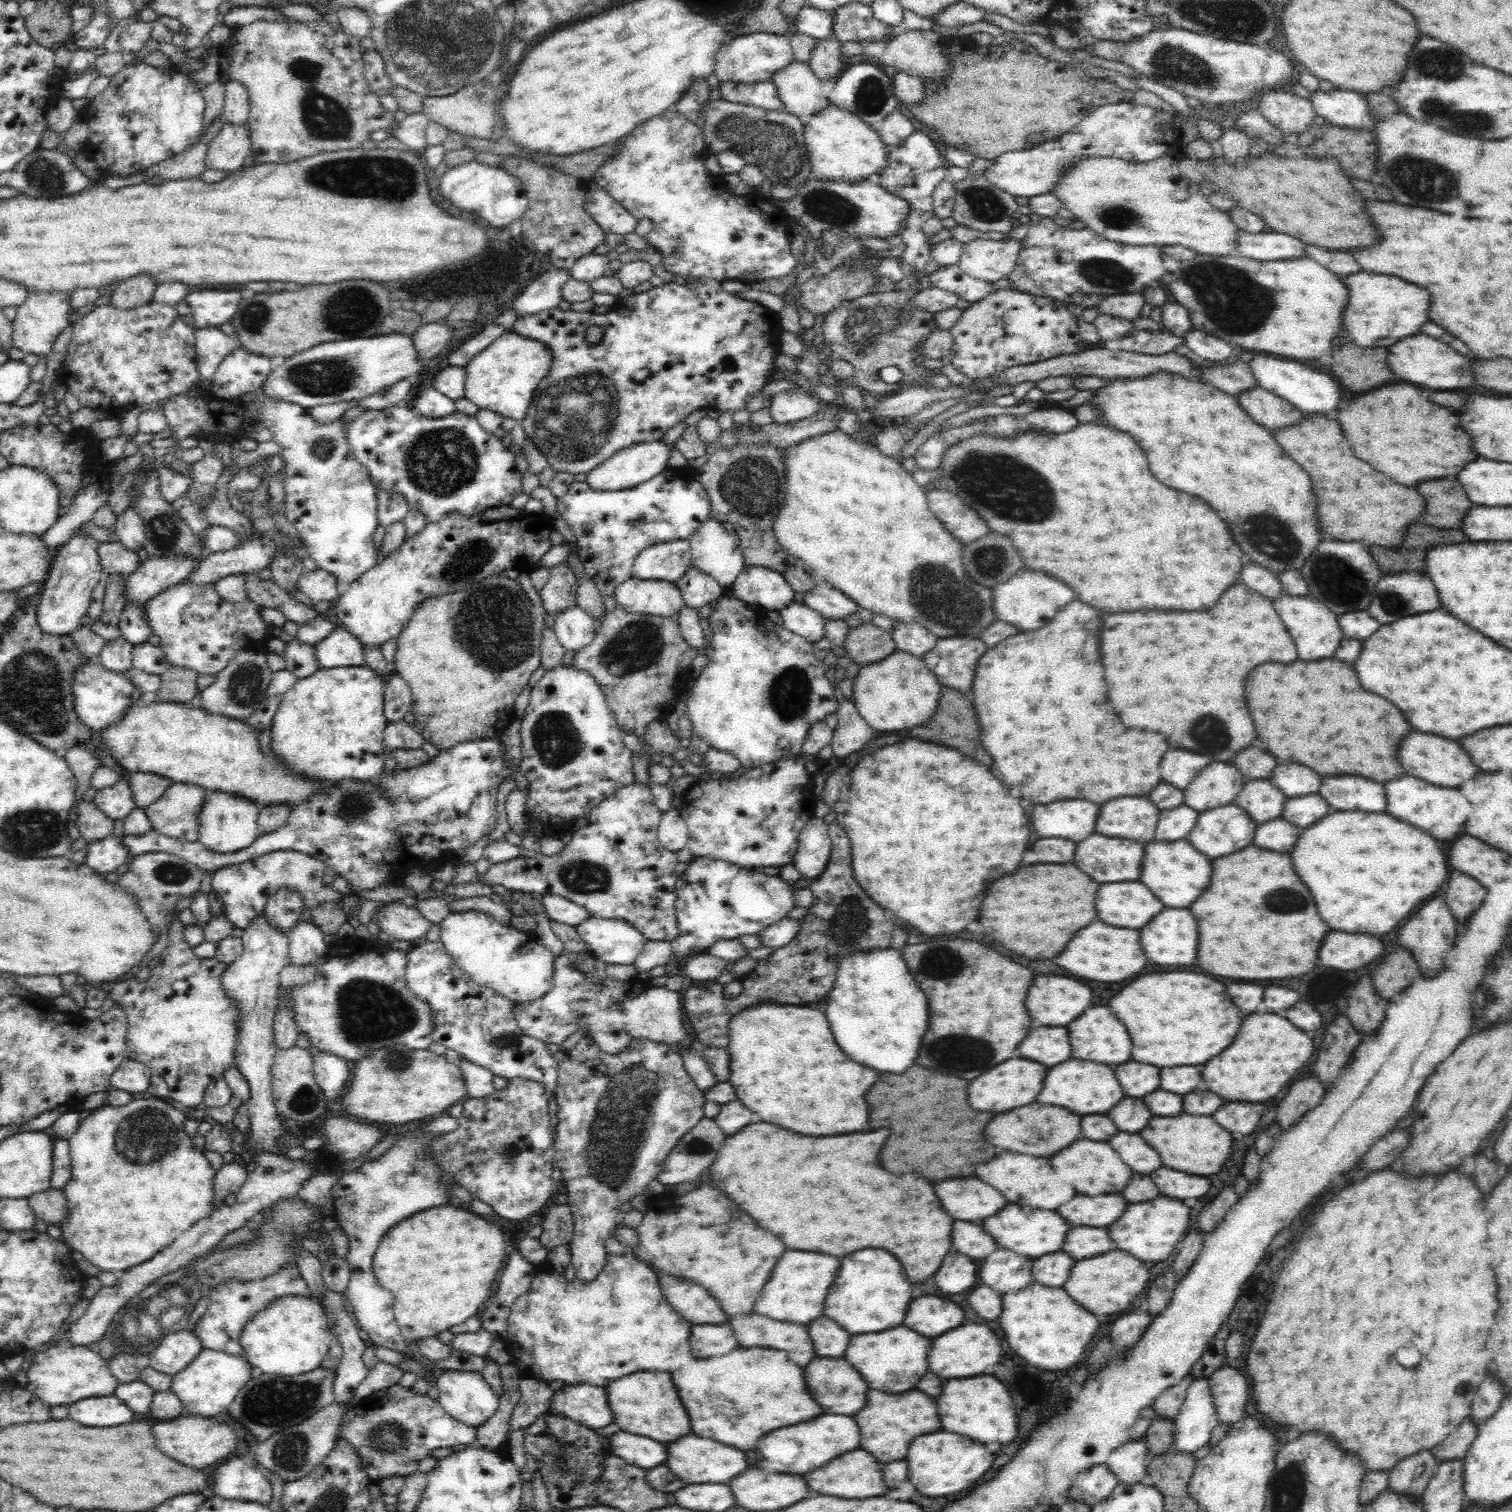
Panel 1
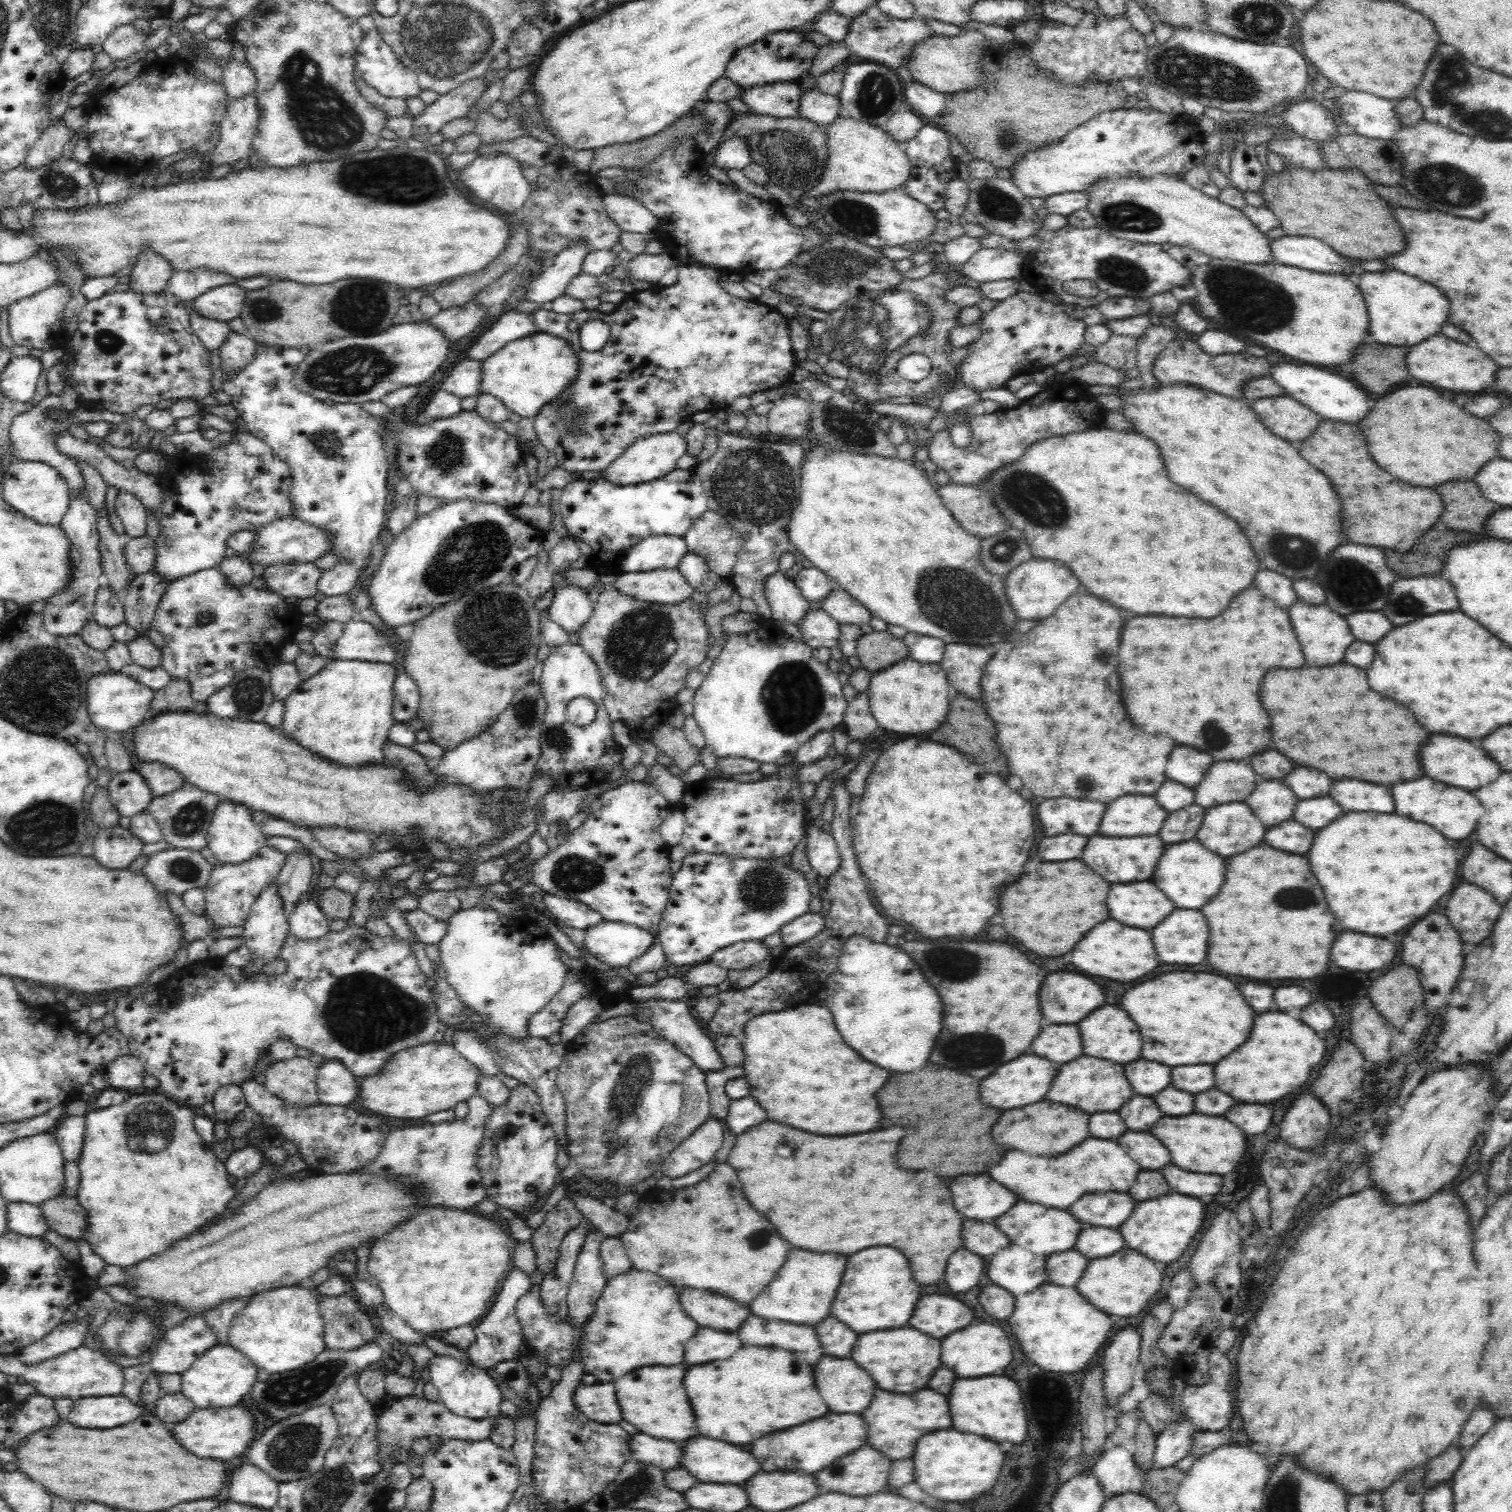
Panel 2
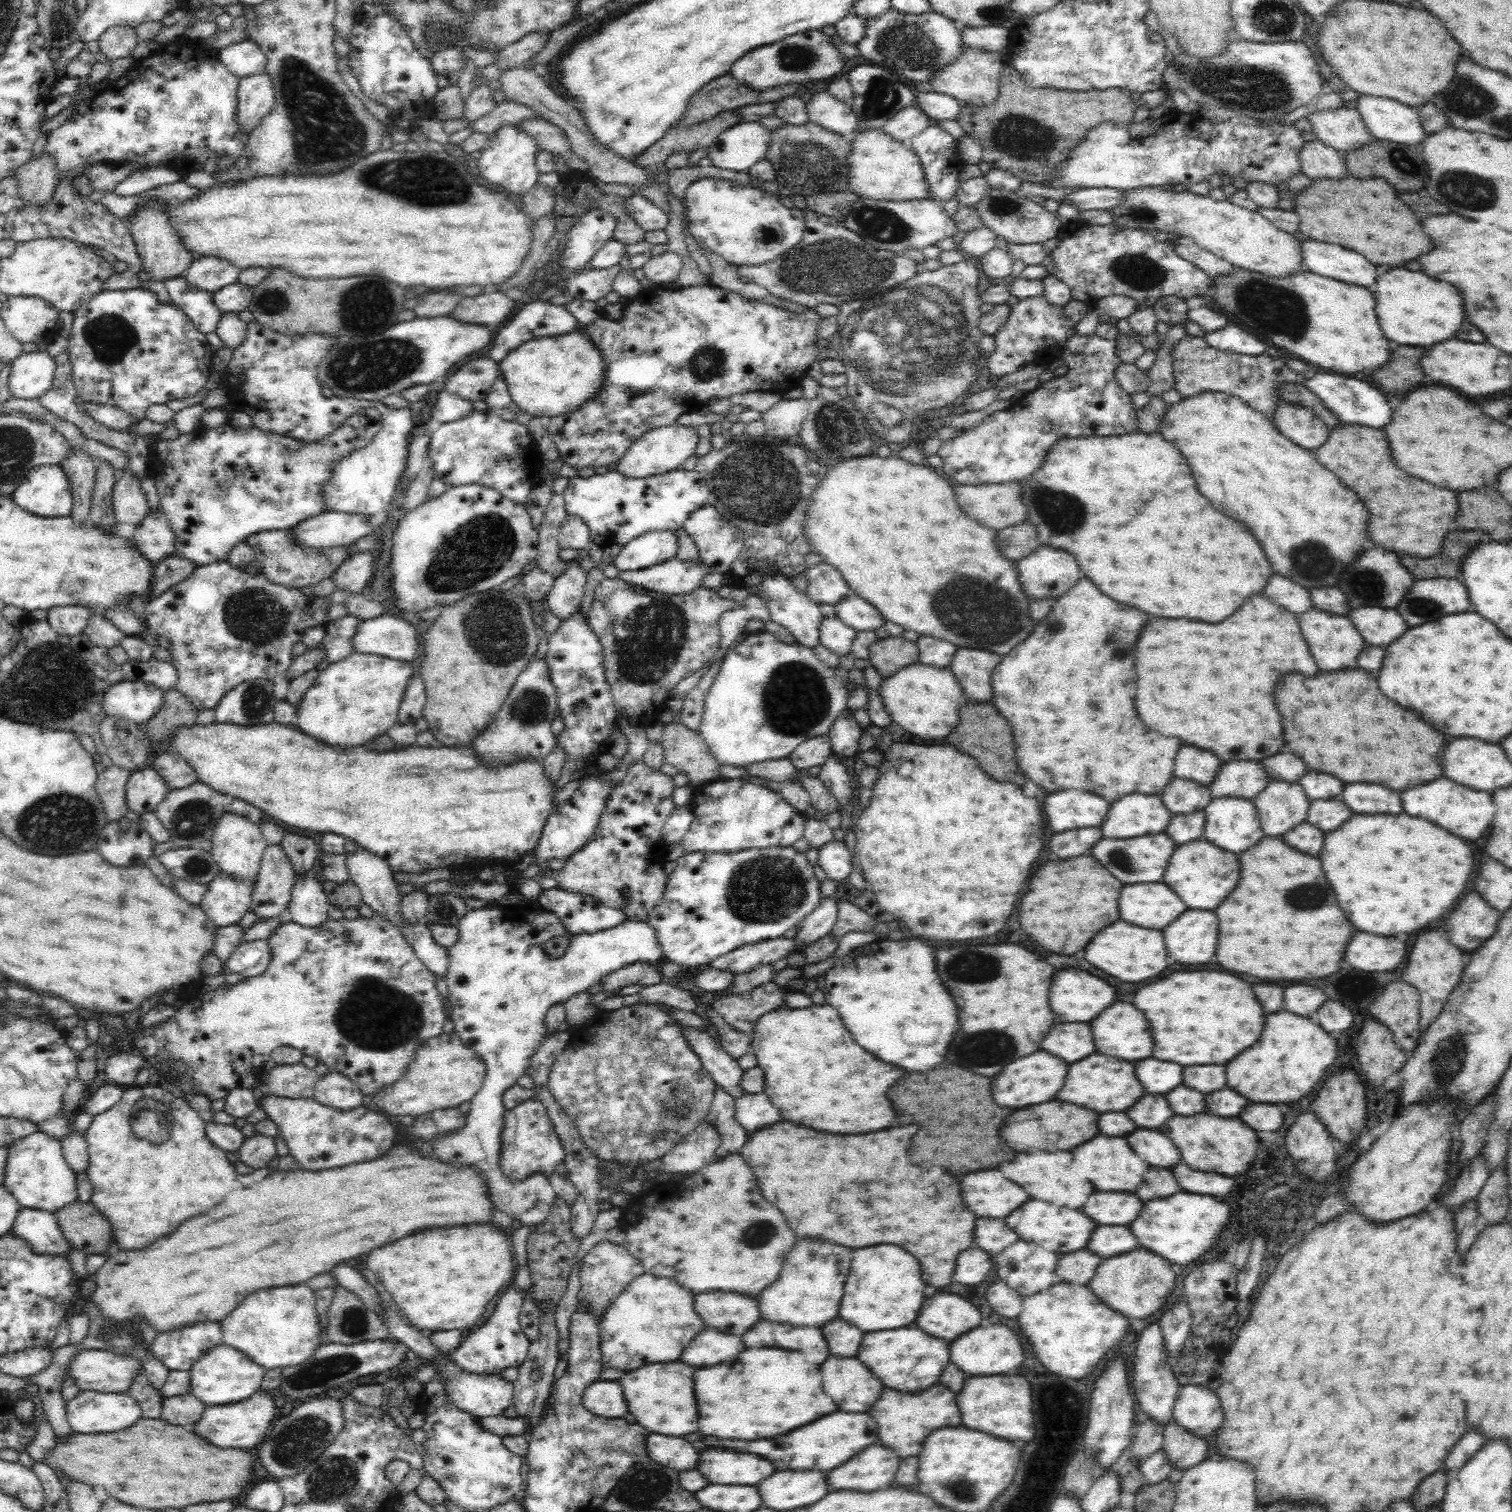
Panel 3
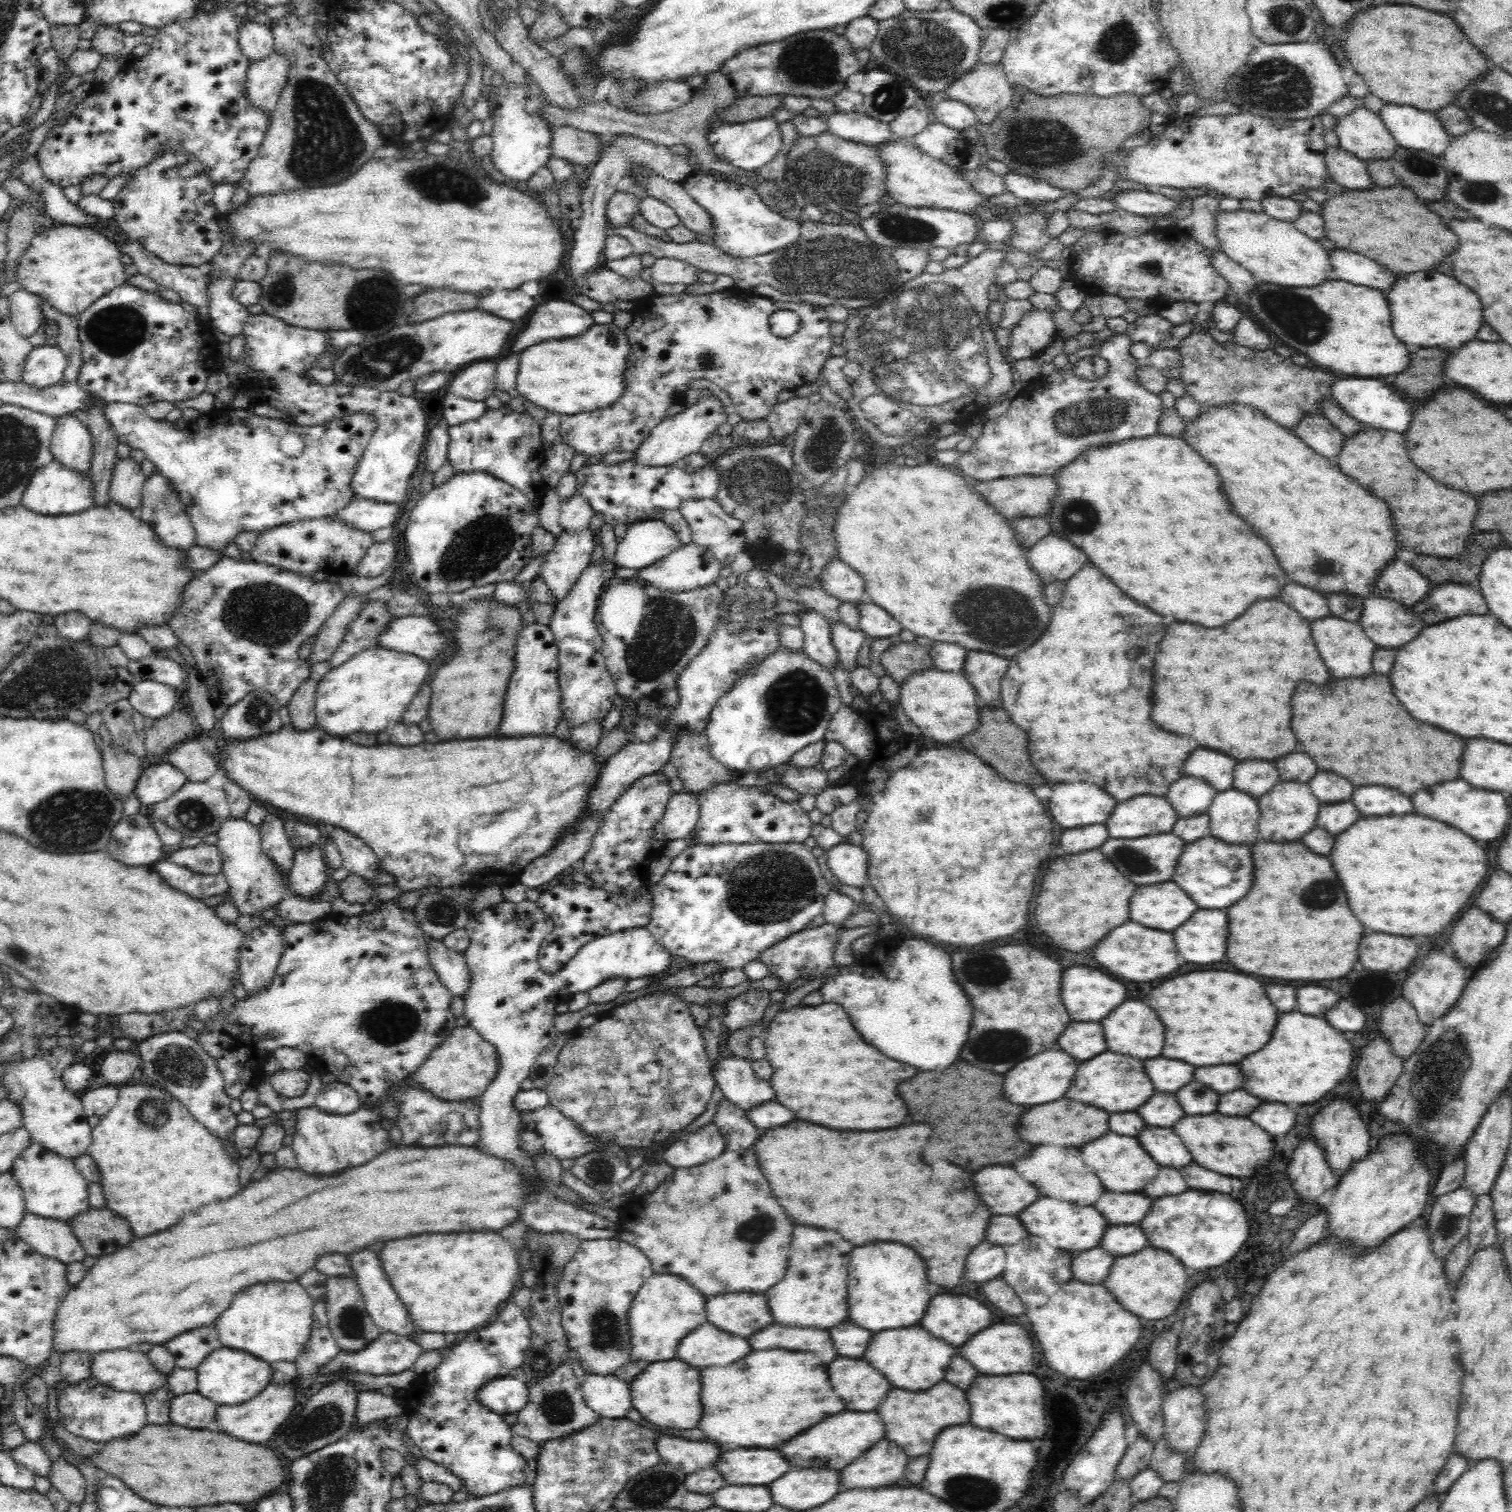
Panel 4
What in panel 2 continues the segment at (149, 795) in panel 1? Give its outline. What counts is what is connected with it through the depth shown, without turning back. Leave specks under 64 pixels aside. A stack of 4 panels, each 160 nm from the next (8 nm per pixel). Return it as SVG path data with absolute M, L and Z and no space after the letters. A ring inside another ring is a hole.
M141 763L135 769L146 781L152 798L170 794L184 783L184 777L176 773L174 769L160 763Z

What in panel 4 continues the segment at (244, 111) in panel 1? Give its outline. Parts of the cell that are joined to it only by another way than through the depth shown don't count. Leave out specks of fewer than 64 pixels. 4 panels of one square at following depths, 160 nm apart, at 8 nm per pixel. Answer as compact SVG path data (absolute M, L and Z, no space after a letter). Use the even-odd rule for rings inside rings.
M243 21L238 32L238 46L249 63L264 60L273 54L272 31L264 24Z

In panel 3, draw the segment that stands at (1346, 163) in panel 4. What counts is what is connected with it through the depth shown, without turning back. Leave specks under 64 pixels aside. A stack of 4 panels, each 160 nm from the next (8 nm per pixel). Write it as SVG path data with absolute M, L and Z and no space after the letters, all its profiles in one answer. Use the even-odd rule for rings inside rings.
M1318 139L1306 141L1298 150L1298 165L1308 178L1344 178L1348 175L1340 152Z

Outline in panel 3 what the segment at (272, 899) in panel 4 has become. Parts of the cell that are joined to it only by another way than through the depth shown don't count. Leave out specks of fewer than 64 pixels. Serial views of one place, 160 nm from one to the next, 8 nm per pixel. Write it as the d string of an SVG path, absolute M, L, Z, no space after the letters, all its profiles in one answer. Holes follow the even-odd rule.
M224 812L214 825L210 841L211 855L224 873L238 879L255 880L257 878L263 852L267 847L260 824L250 822L243 815Z

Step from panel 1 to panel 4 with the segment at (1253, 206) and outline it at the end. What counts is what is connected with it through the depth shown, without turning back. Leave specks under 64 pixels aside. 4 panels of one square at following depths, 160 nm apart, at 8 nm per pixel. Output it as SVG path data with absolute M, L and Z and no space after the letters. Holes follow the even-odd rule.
M1373 186L1366 190L1342 188L1340 194L1328 194L1330 198L1320 204L1318 215L1324 220L1324 236L1336 249L1356 250L1398 274L1412 274L1416 270L1430 270L1440 264L1452 250L1456 250L1456 236L1444 226L1442 218L1430 212L1422 199L1405 186Z

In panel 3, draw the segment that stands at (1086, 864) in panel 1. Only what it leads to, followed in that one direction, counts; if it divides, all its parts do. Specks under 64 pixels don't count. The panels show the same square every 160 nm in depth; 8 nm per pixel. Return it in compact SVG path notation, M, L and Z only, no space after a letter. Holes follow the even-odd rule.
M1152 834L1130 840L1100 838L1100 842L1096 842L1096 846L1092 846L1090 852L1110 874L1114 874L1114 878L1118 878L1124 884L1136 884L1136 882L1160 882L1174 848L1176 844L1166 834Z

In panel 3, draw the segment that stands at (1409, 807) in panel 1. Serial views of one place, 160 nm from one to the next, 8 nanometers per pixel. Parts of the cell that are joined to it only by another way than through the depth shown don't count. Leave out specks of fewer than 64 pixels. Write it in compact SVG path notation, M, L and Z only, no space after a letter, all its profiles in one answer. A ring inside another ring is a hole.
M1438 778L1438 780L1432 780L1428 784L1422 784L1416 788L1408 788L1400 794L1400 798L1402 798L1402 806L1404 806L1406 814L1426 818L1428 822L1434 822L1434 824L1442 826L1444 830L1452 832L1454 836L1460 836L1466 840L1480 838L1488 830L1488 826L1492 822L1492 814L1496 812L1490 794L1464 788L1448 778Z

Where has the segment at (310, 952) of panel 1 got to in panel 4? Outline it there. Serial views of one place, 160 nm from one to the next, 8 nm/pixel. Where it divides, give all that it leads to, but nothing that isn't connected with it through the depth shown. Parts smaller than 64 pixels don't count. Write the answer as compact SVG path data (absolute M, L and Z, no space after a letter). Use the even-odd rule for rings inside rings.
M320 844L309 849L295 851L289 880L290 896L311 898L322 896L329 880L328 864Z

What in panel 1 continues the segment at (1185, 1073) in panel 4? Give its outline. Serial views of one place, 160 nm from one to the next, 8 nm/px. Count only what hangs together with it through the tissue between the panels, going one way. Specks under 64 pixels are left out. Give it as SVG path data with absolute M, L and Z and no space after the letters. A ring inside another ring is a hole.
M1126 1062L1126 1064L1116 1066L1114 1072L1122 1086L1122 1092L1132 1098L1140 1098L1148 1092L1154 1092L1160 1084L1160 1076L1158 1076L1160 1070L1156 1066L1148 1066L1140 1062Z

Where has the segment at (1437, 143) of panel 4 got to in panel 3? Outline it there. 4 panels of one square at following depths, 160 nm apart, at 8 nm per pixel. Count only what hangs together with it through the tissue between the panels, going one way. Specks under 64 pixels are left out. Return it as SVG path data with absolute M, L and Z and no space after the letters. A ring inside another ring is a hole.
M1366 94L1358 95L1355 109L1360 113L1362 125L1366 125L1374 139L1420 145L1425 136L1420 119L1416 115L1417 107Z

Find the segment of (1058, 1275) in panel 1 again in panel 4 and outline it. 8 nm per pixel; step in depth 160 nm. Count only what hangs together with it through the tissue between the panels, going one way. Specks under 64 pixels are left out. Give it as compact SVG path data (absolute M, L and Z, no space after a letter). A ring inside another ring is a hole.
M1100 1246L1090 1248L1090 1250L1073 1254L1073 1258L1070 1260L1070 1273L1076 1281L1086 1282L1086 1284L1101 1284L1114 1259L1112 1254Z

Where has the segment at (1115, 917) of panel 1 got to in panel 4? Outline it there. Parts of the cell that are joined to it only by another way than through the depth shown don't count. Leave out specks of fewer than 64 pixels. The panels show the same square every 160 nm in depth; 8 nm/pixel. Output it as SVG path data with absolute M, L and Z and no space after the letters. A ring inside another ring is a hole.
M1174 882L1138 886L1130 898L1130 920L1164 932L1176 930L1196 910L1196 904Z

